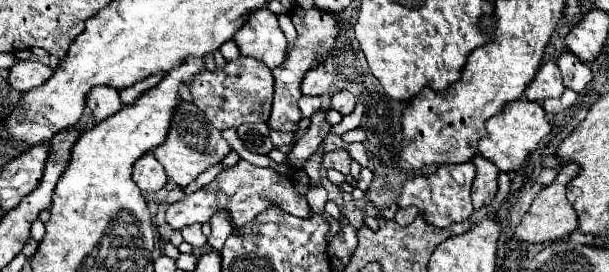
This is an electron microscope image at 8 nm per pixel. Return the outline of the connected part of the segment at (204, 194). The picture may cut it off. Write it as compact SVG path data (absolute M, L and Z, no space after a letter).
M238 160L234 166L220 172L210 184L206 184L198 192L190 194L188 198L184 198L180 202L170 204L168 210L166 210L166 222L170 224L172 230L180 230L186 224L196 224L196 222L204 224L204 222L208 222L210 216L216 210L224 208L224 210L230 212L234 228L238 228L238 226L244 226L246 222L254 220L254 216L260 214L262 210L266 210L270 206L270 202L278 204L288 214L302 216L302 218L310 216L310 206L308 206L306 198L298 196L294 192L292 182L288 178L276 174L272 168L260 168L260 166L254 166L254 164L246 162L246 160Z

